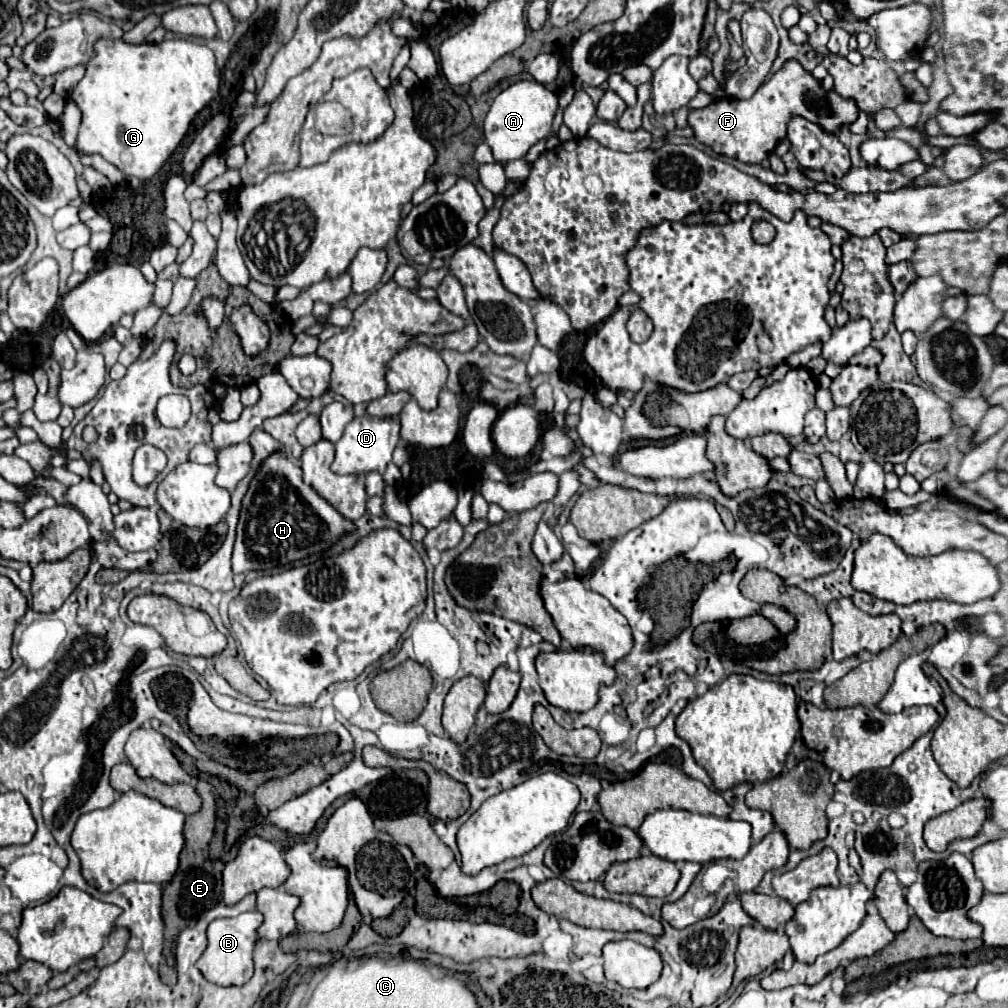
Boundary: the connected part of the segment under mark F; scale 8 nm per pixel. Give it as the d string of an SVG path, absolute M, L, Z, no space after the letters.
M788 60L756 90L750 100L724 98L702 110L690 110L688 124L694 130L694 138L710 146L716 154L724 154L746 164L760 164L774 152L776 144L786 138L786 124L792 116L804 116L810 122L824 126L824 130L834 132L836 128L856 120L858 106L850 98L840 98L834 90L824 92L810 72L806 72L796 60Z

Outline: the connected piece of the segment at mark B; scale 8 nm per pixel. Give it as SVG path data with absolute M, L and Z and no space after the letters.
M258 910L244 912L234 918L216 918L208 926L208 948L196 962L196 968L202 972L202 976L208 982L214 982L218 986L230 986L230 984L244 984L254 974L254 960L252 950L258 940L258 926L262 924L264 916Z

